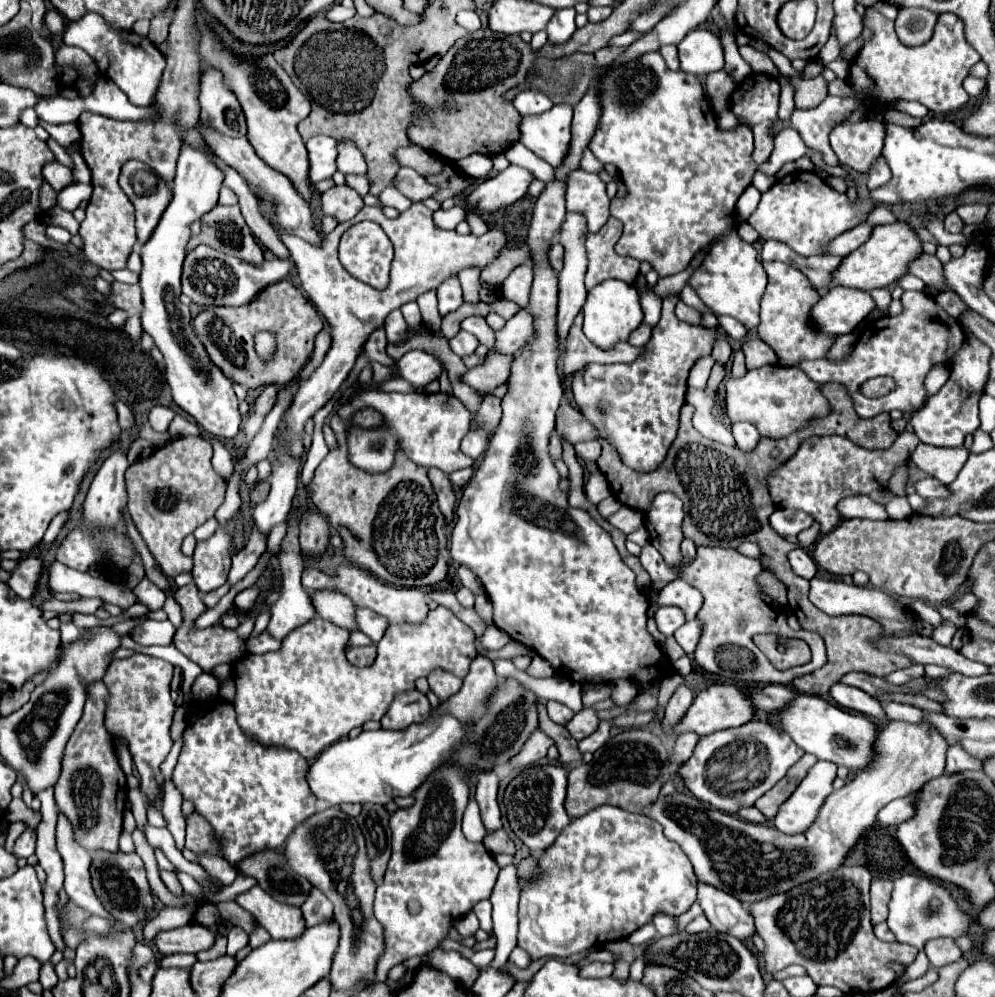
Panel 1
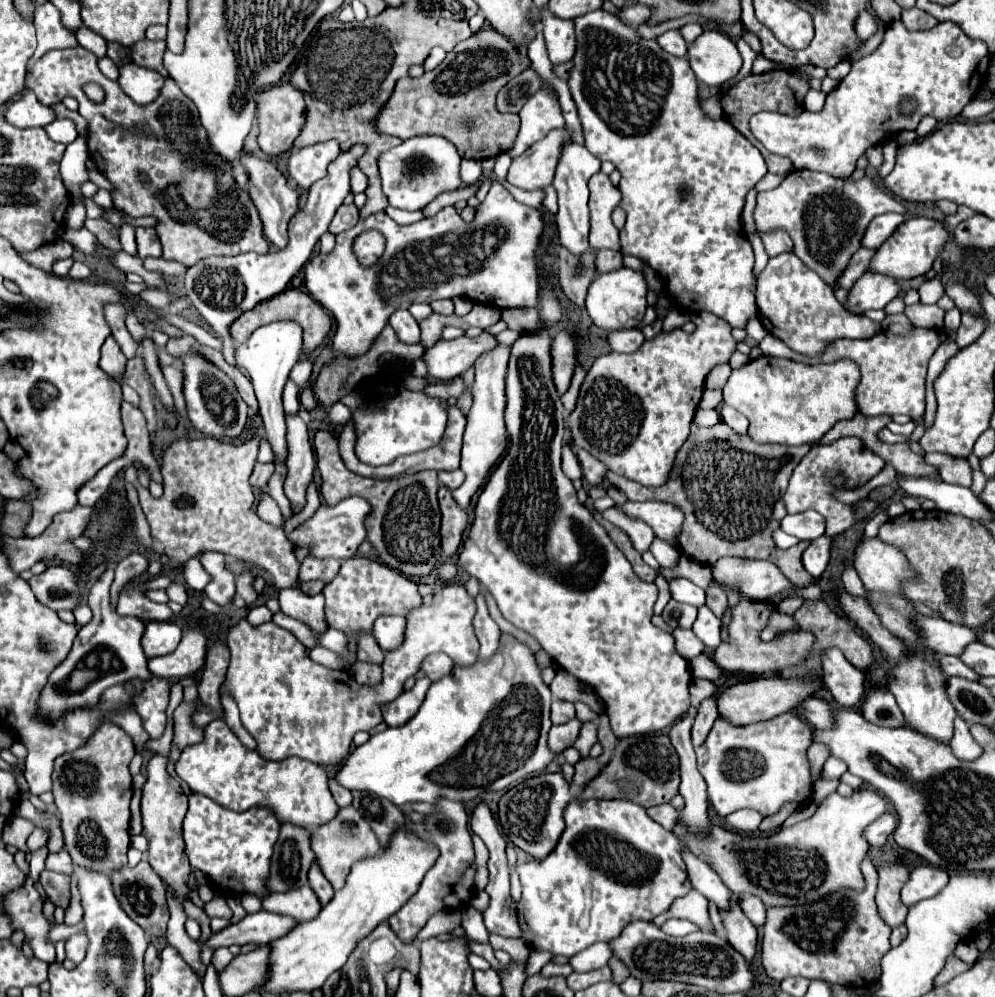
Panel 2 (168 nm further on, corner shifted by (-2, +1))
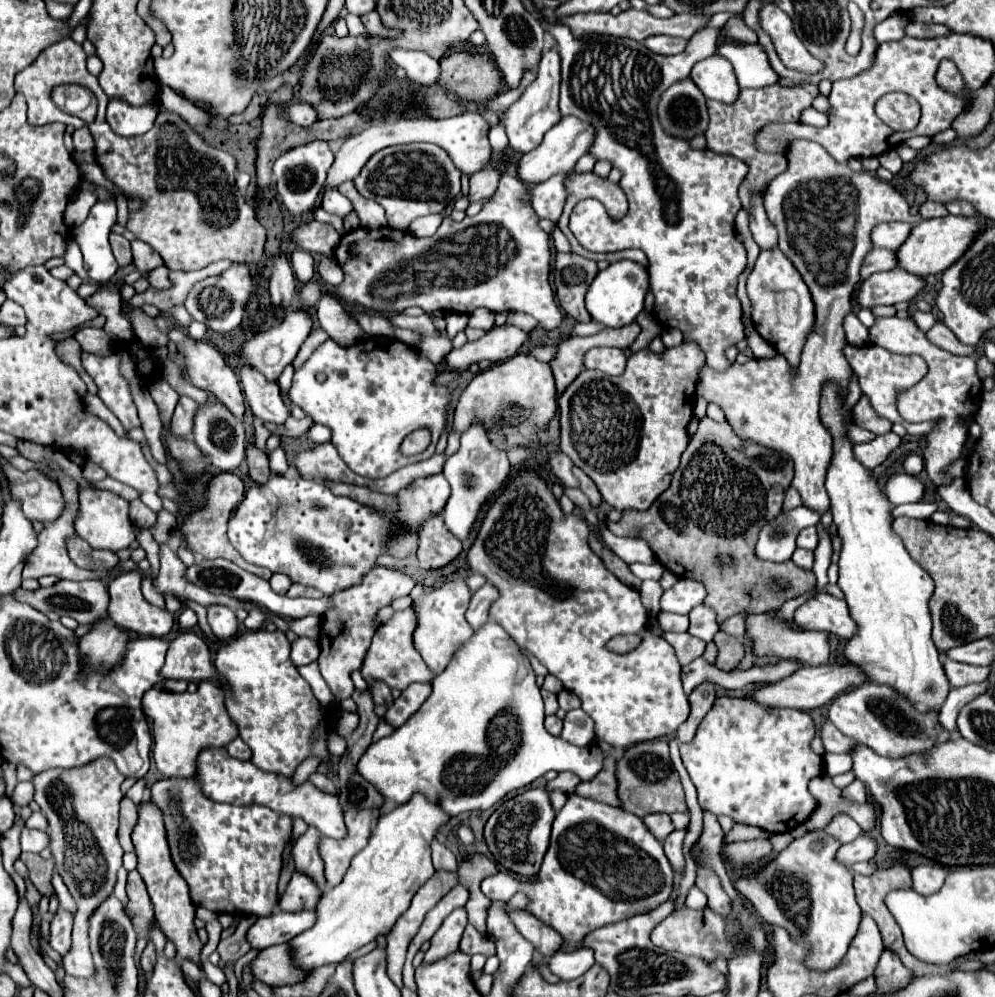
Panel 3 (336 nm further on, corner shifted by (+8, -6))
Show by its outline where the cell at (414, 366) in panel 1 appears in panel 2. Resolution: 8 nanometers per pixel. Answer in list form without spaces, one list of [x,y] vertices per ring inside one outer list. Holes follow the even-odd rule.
[[[481,333],[477,337],[459,337],[453,341],[439,341],[433,345],[423,359],[427,361],[429,377],[439,381],[449,381],[455,377],[461,377],[479,355],[493,351],[499,345],[495,335]]]

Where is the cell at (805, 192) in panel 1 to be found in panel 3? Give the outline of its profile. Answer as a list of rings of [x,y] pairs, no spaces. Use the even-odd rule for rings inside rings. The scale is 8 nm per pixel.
[[[799,140],[793,142],[789,154],[789,168],[785,174],[779,174],[765,190],[763,206],[767,212],[769,222],[779,232],[779,250],[787,254],[787,258],[793,262],[793,266],[803,276],[805,284],[811,290],[817,322],[813,332],[808,335],[807,341],[801,352],[801,362],[797,368],[791,368],[781,356],[773,356],[767,360],[749,360],[745,364],[733,362],[725,372],[715,372],[709,366],[701,370],[699,382],[697,382],[697,396],[703,396],[707,402],[715,402],[721,406],[721,410],[727,416],[727,422],[733,426],[733,432],[743,442],[755,442],[759,446],[787,452],[797,470],[797,482],[795,486],[803,498],[803,506],[813,508],[817,512],[825,512],[829,508],[829,496],[825,490],[825,474],[833,456],[833,436],[829,430],[825,430],[825,424],[821,422],[819,408],[821,408],[821,390],[825,384],[835,384],[839,388],[841,396],[847,396],[849,382],[853,376],[851,366],[847,364],[845,356],[841,354],[843,346],[847,344],[845,332],[843,332],[843,318],[851,312],[851,294],[855,286],[859,284],[859,268],[865,258],[865,254],[871,250],[871,230],[879,222],[895,222],[895,220],[911,220],[909,204],[897,192],[891,184],[871,176],[869,172],[851,172],[847,164],[837,164],[823,146]]]

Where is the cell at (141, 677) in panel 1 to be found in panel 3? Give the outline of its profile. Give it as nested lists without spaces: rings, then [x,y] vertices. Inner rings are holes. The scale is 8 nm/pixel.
[[[147,800],[139,804],[139,820],[133,828],[133,846],[137,852],[137,872],[141,874],[147,892],[151,896],[153,902],[153,910],[155,910],[155,920],[159,924],[159,928],[163,930],[163,934],[175,942],[177,946],[177,954],[181,958],[191,958],[199,964],[199,952],[203,948],[203,944],[199,942],[197,930],[193,926],[195,920],[195,906],[189,898],[189,888],[187,882],[181,878],[181,874],[177,874],[177,868],[173,866],[171,854],[169,854],[169,844],[165,838],[165,822],[163,822],[163,814],[161,808]]]

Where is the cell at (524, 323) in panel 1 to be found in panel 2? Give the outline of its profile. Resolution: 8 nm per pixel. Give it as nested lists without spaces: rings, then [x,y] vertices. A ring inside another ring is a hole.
[[[499,345],[495,351],[483,353],[475,361],[475,385],[473,385],[473,407],[467,417],[467,429],[463,437],[463,451],[461,451],[461,471],[465,473],[465,481],[459,489],[455,489],[451,495],[457,501],[461,509],[467,509],[473,495],[479,487],[485,485],[491,471],[495,469],[495,463],[507,453],[507,429],[505,429],[505,378],[509,362],[509,345]]]

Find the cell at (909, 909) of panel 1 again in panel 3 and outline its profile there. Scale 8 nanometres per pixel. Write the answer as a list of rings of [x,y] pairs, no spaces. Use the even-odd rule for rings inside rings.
[[[921,864],[921,866],[915,866],[911,870],[911,874],[913,874],[913,886],[911,888],[921,896],[929,896],[929,894],[941,890],[945,876],[947,876],[947,870],[943,866]]]

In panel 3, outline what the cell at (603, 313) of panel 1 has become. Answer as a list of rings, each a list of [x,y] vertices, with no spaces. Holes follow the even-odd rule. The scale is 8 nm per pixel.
[[[621,260],[621,262],[613,262],[607,270],[601,270],[593,284],[589,286],[589,292],[585,296],[585,306],[587,312],[591,314],[591,318],[607,328],[623,328],[627,324],[631,324],[637,314],[643,310],[643,300],[647,294],[647,286],[649,286],[649,278],[643,266],[631,262],[631,260]]]

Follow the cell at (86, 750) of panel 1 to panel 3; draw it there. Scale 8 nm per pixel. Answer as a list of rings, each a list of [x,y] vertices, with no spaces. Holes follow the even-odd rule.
[[[97,758],[89,762],[89,766],[45,770],[33,778],[35,802],[49,820],[47,834],[51,840],[51,852],[55,856],[55,868],[77,904],[73,944],[69,954],[63,956],[65,972],[77,978],[87,978],[93,974],[87,920],[93,910],[113,892],[117,870],[121,868],[123,850],[117,840],[117,828],[123,780],[125,776],[117,770],[111,758]]]

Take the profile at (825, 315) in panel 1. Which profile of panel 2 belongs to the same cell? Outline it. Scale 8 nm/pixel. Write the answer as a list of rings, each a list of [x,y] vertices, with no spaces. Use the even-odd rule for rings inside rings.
[[[867,273],[849,291],[849,311],[861,315],[869,309],[883,309],[899,295],[901,283],[895,277],[883,273]]]

